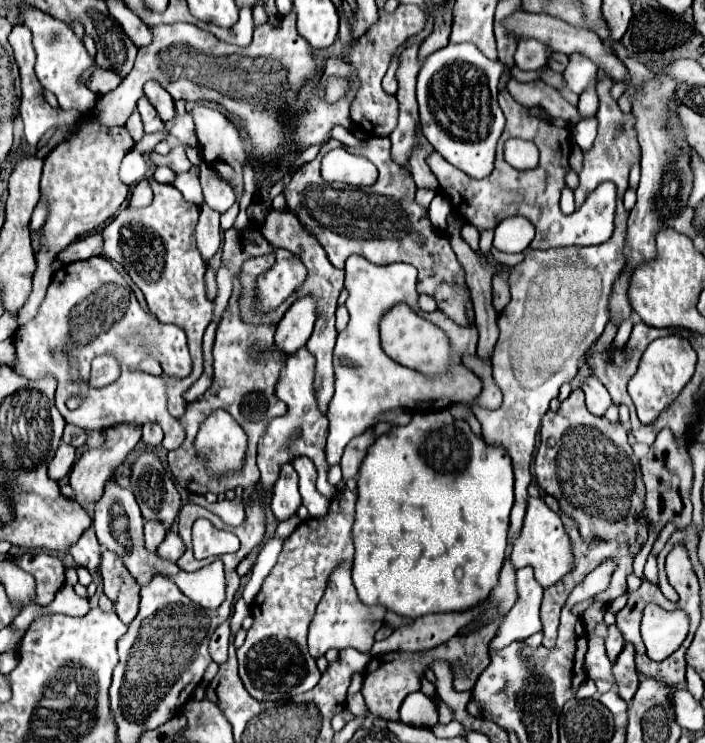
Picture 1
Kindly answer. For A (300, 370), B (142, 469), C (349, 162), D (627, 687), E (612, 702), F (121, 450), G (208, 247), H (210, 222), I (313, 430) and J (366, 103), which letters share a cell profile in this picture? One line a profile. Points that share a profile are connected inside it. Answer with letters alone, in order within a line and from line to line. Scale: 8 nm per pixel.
A I
B
C
D
E
F
G H
J

